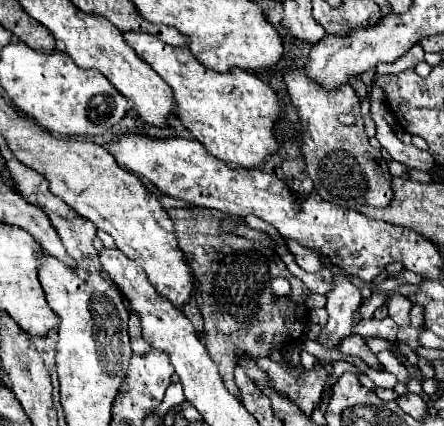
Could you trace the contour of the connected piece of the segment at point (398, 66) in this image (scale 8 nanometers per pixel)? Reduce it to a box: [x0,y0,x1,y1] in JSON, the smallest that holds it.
[376,44,424,74]

